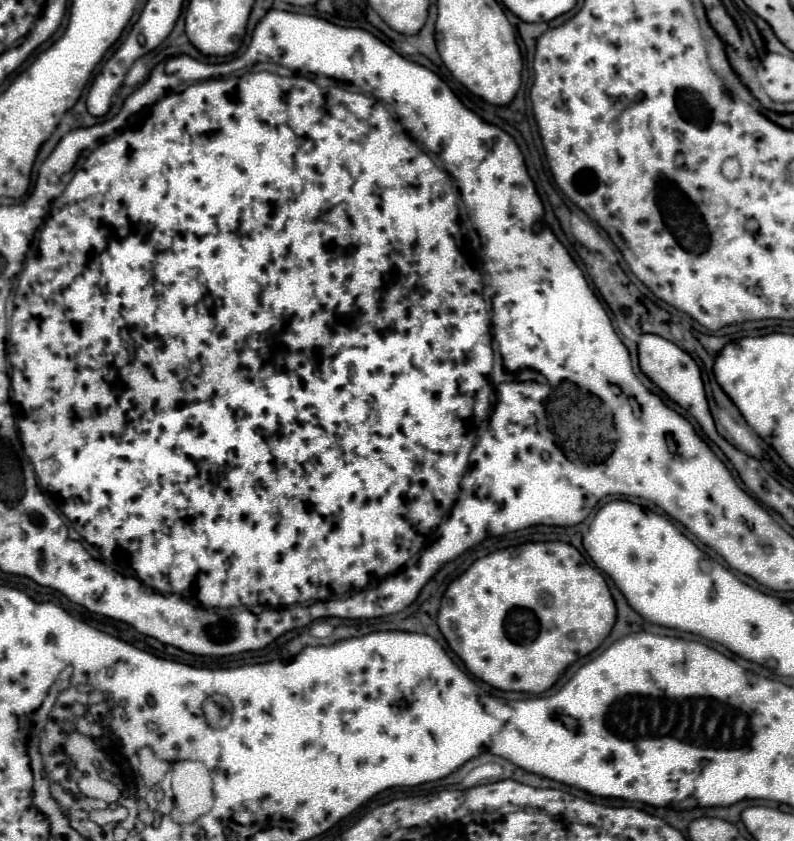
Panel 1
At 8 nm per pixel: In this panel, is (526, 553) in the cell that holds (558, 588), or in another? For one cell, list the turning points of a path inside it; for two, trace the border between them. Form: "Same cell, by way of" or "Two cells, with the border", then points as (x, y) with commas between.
Same cell, by way of (547, 568)

